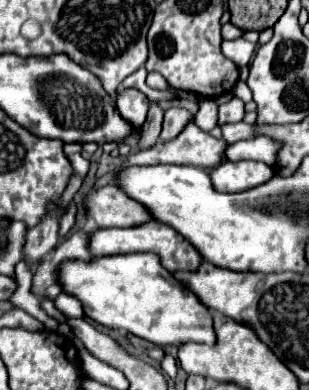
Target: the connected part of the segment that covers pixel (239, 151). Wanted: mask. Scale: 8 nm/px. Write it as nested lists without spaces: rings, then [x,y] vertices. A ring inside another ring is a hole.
[[[258,136],[254,140],[240,140],[236,144],[230,144],[226,154],[228,160],[238,162],[238,160],[260,160],[266,162],[268,166],[276,164],[276,140],[268,140],[268,136]]]

